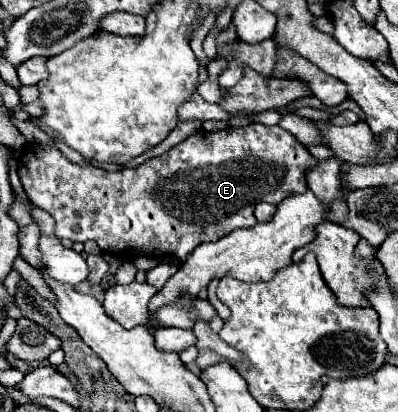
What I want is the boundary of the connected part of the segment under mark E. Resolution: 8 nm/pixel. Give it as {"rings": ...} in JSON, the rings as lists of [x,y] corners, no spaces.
{"rings":[[[253,122],[221,132],[197,130],[163,156],[151,158],[137,168],[125,168],[119,172],[107,172],[95,166],[79,166],[69,162],[55,144],[29,142],[21,150],[17,172],[21,170],[21,184],[29,200],[55,218],[57,238],[67,238],[71,242],[95,240],[103,252],[123,260],[133,259],[133,254],[169,254],[185,262],[189,252],[199,244],[215,242],[237,228],[251,228],[255,224],[255,202],[263,200],[277,206],[283,198],[305,192],[305,174],[313,166],[317,166],[317,160],[303,144],[295,140],[293,134],[281,126]]]}

